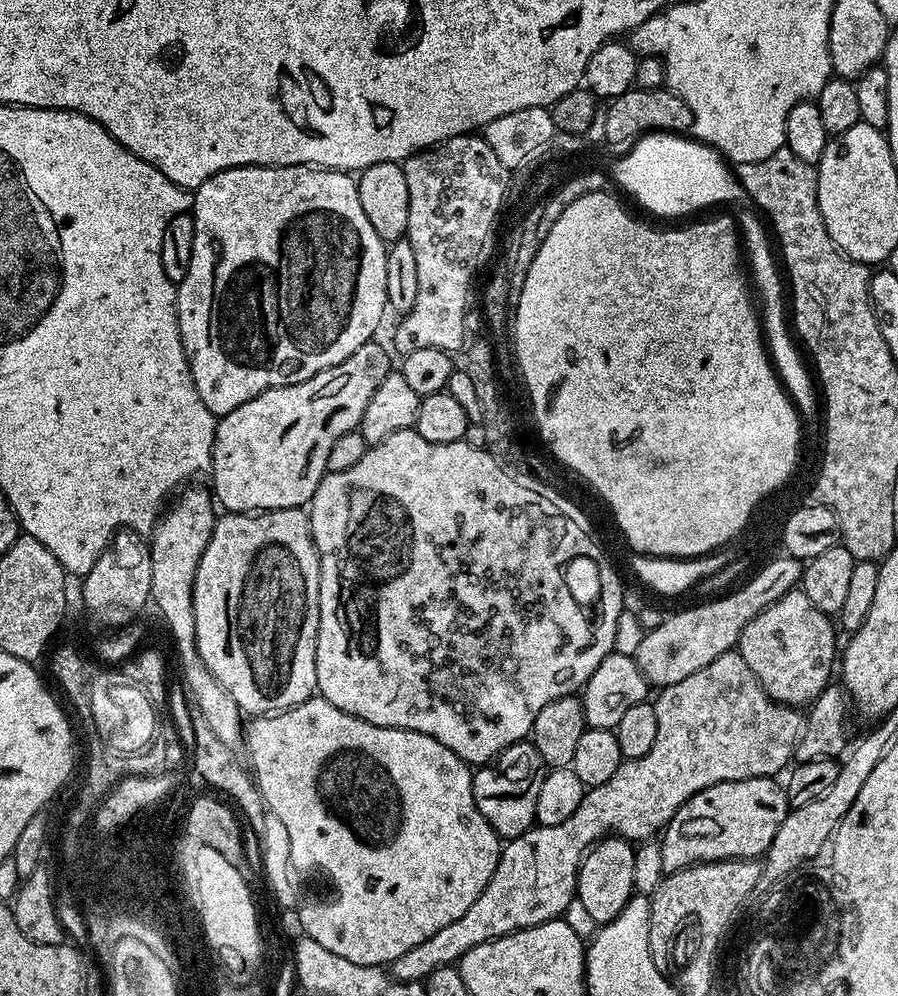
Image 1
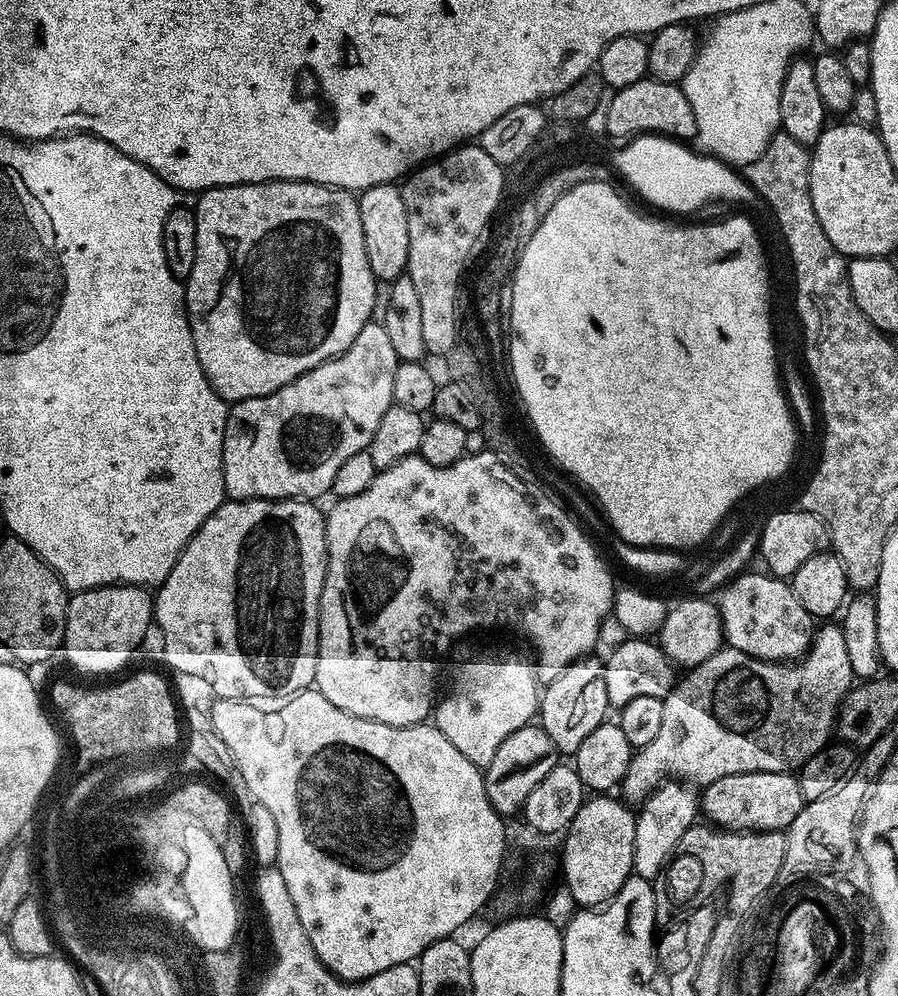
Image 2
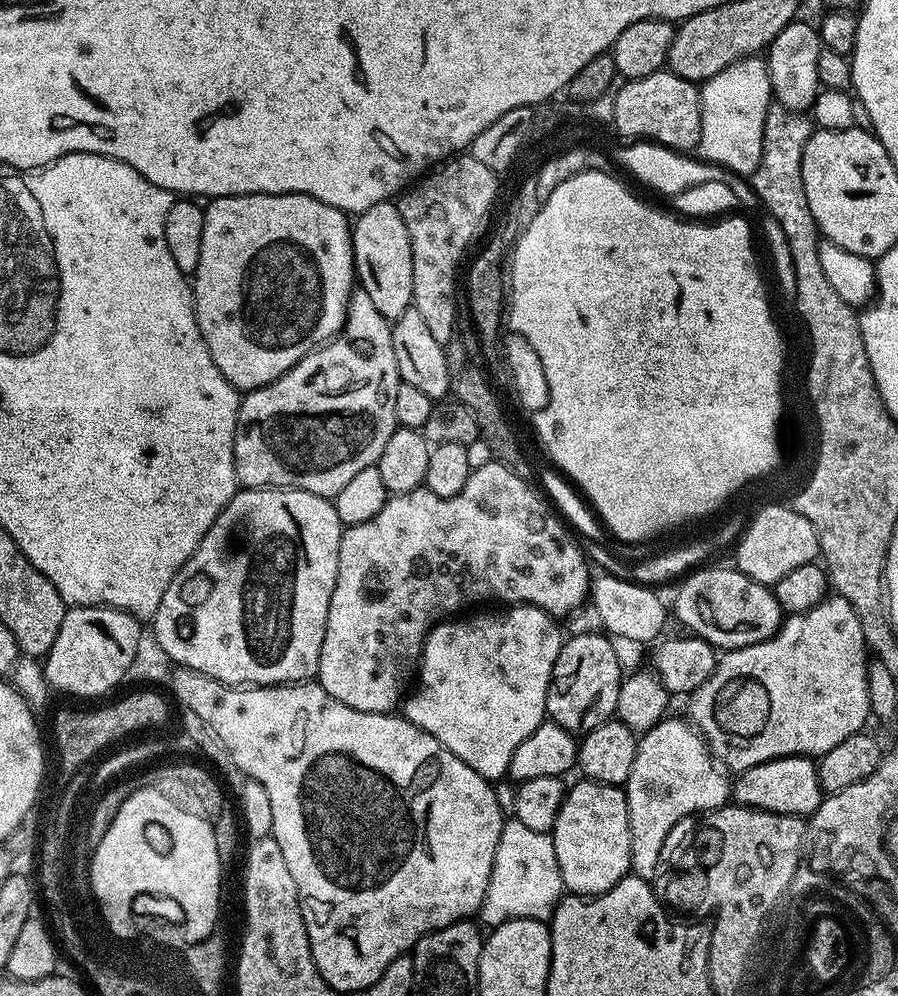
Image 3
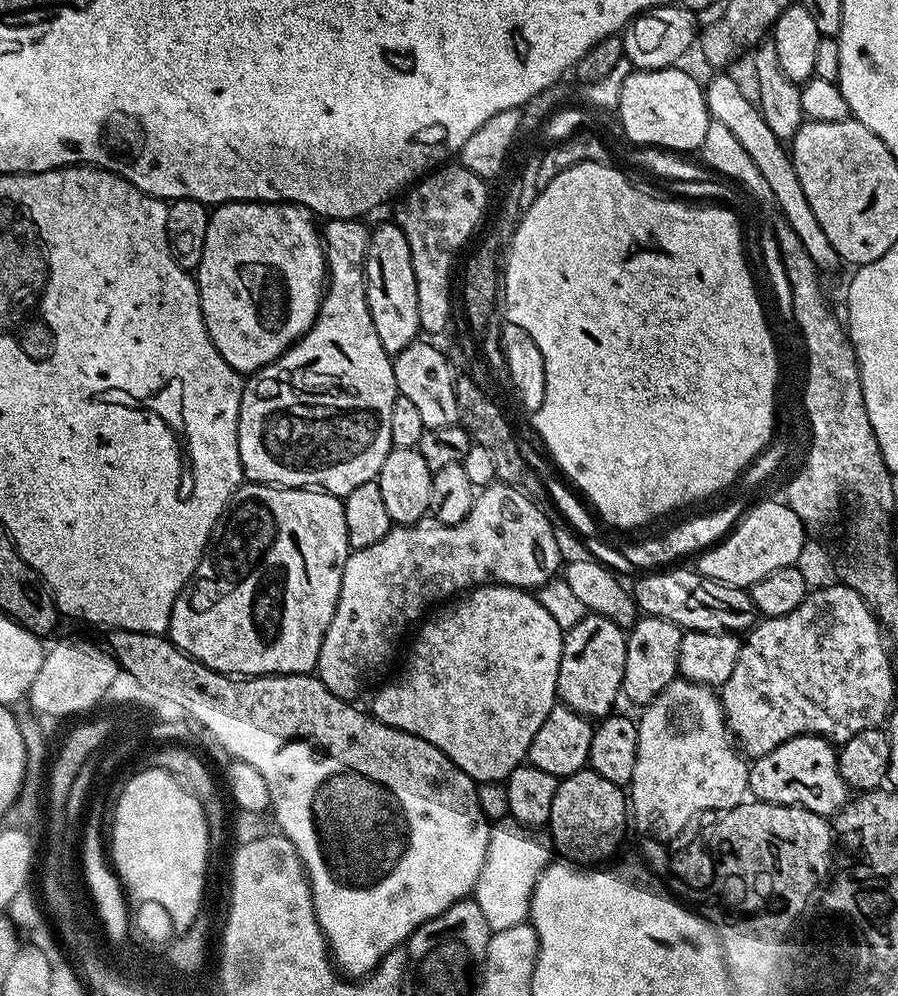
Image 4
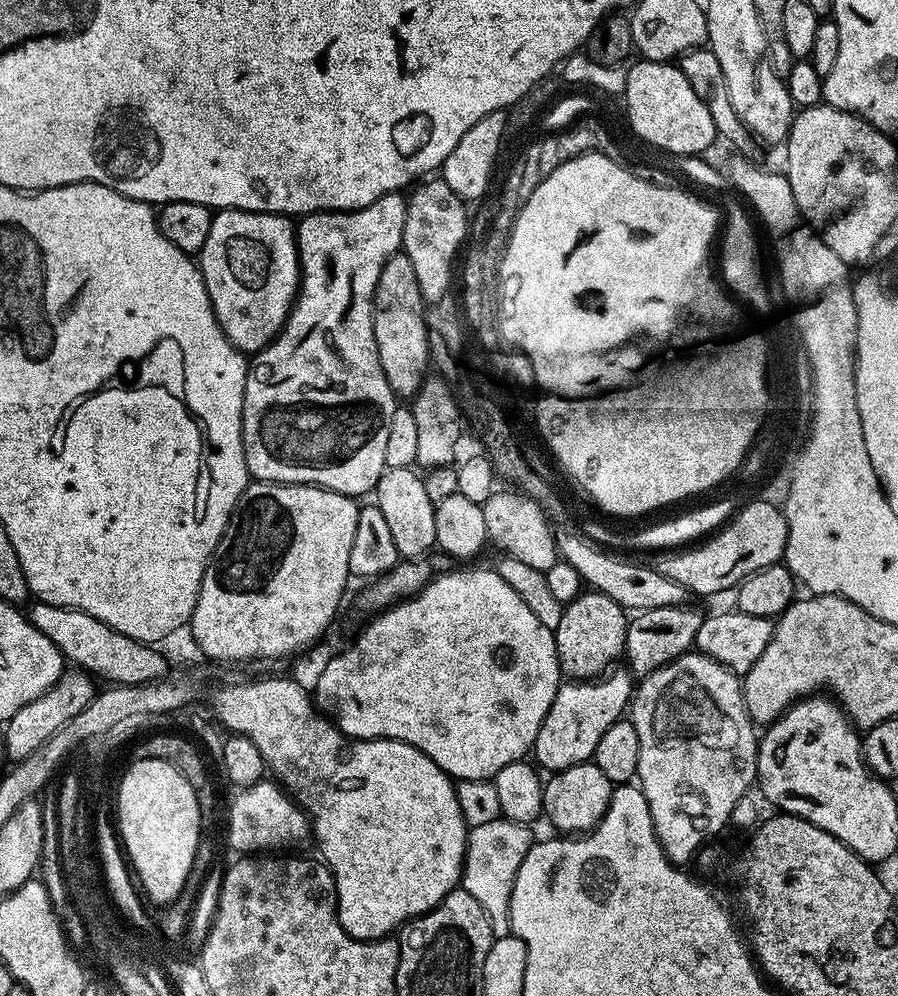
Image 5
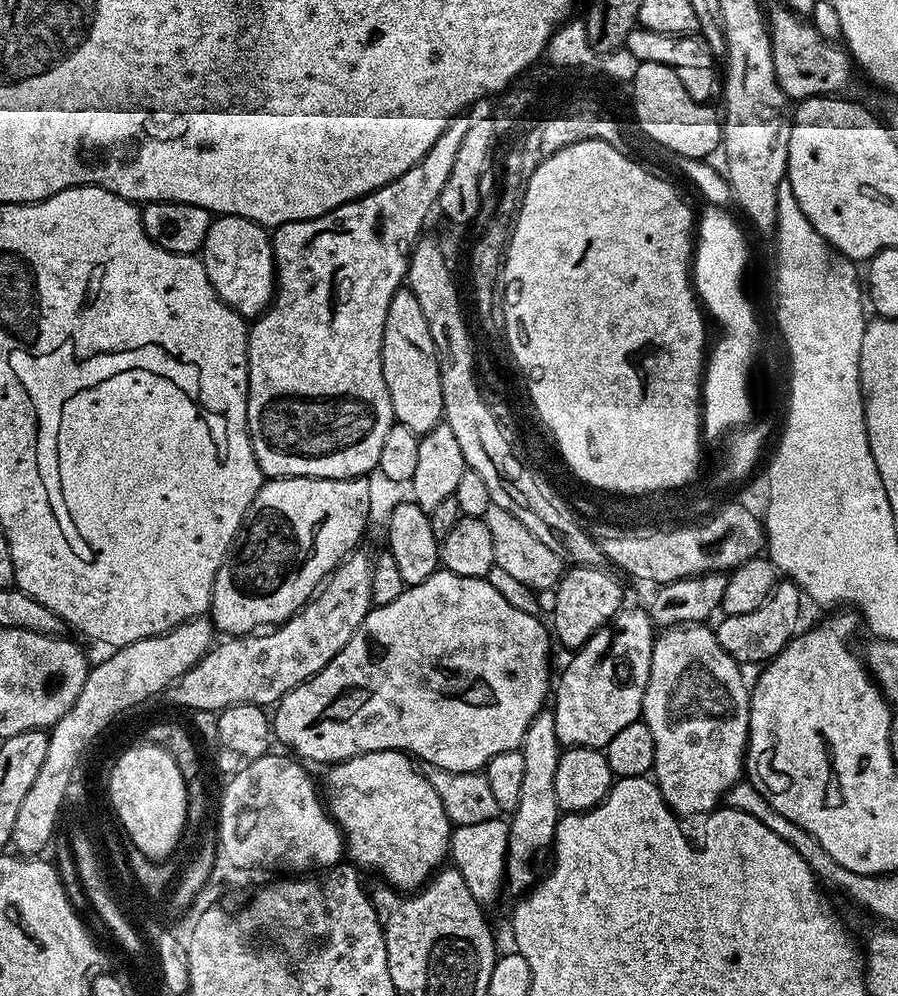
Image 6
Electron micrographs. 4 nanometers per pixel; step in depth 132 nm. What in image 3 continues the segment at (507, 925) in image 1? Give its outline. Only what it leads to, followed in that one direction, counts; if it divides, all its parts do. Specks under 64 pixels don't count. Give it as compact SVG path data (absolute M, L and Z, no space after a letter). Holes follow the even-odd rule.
M832 594L818 606L814 606L797 616L788 616L781 623L775 636L771 636L768 640L751 644L745 648L725 651L717 659L714 674L710 674L710 678L706 678L706 682L702 682L702 686L698 686L698 690L694 690L687 697L688 713L686 713L686 716L694 725L696 731L704 737L704 742L708 745L713 757L721 765L727 766L729 769L732 767L733 773L736 774L746 771L747 768L758 766L762 762L770 762L783 756L819 758L826 754L826 750L834 750L834 746L838 746L838 742L850 738L850 734L861 731L867 720L869 722L871 713L870 690L868 689L869 663L868 644L864 641L862 634L862 622L858 622L858 614L854 614L854 606L850 606L850 602L846 602L846 598Z

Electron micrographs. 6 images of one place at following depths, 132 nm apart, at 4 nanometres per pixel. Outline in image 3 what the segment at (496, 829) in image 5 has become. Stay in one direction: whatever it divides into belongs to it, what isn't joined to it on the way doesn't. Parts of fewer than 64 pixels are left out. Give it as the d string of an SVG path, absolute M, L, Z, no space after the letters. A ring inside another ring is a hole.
M515 818L505 819L502 834L498 838L498 850L494 850L490 886L478 913L479 923L488 924L487 927L493 929L507 920L551 921L556 905L565 892L562 870L558 870L558 857L554 855L551 835L530 830L530 826Z

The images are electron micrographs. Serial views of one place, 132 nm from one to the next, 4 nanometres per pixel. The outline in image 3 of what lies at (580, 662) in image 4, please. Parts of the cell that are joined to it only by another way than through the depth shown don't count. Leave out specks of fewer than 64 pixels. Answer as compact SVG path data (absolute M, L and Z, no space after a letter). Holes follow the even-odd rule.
M603 631L569 635L561 643L546 698L546 716L551 723L567 732L583 734L615 717L622 671L620 656L611 643L616 645Z

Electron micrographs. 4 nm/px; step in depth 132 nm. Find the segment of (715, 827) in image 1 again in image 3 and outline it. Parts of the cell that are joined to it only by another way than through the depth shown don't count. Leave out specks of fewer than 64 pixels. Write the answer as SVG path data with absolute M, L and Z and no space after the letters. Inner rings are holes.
M783 756L770 762L762 762L753 768L739 773L735 777L730 788L730 796L737 805L744 805L748 808L759 808L761 812L777 812L787 816L799 816L807 818L814 810L818 810L822 799L820 779L816 773L816 764L806 756Z

